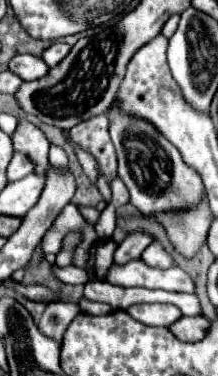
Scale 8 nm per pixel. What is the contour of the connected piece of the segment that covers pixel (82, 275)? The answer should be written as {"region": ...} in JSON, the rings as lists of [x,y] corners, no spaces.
{"region":[[[53,265],[51,267],[51,273],[61,281],[61,279],[65,279],[65,281],[61,281],[61,283],[71,283],[71,285],[85,285],[87,283],[87,271],[85,269],[79,269],[79,267],[75,267],[75,265],[67,265],[67,267],[57,267],[57,265]]]}

